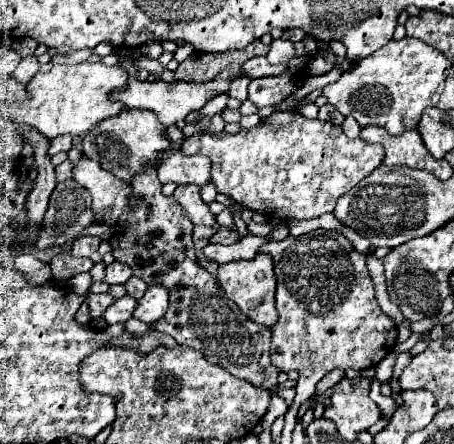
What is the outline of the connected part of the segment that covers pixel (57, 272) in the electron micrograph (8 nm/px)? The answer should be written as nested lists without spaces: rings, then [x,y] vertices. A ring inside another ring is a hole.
[[[56,255],[52,261],[50,261],[50,269],[52,269],[52,275],[54,279],[58,281],[68,281],[70,277],[78,275],[78,273],[84,273],[84,271],[90,271],[92,269],[92,261],[86,259],[86,257],[72,257],[72,255]]]

